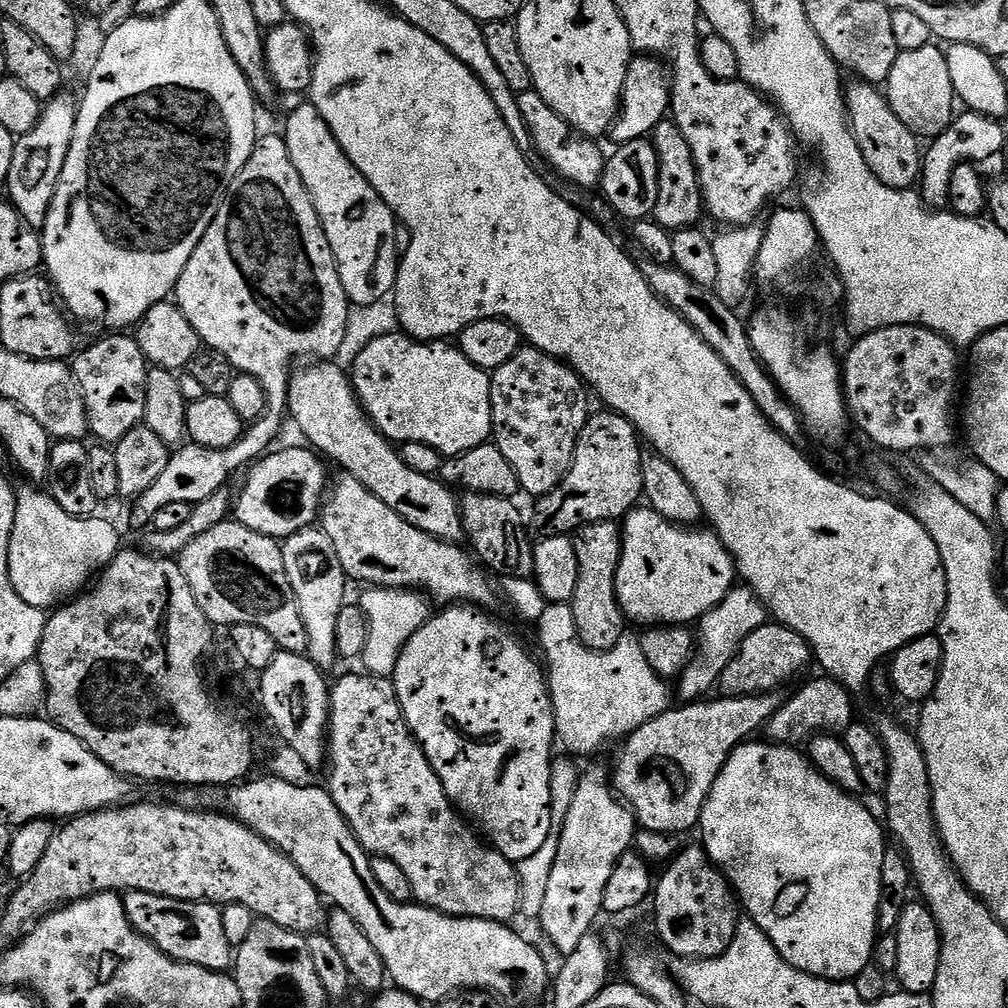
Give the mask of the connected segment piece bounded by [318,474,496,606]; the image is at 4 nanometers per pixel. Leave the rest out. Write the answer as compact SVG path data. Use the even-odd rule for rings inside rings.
M340 474L334 484L322 505L318 524L326 538L334 542L334 554L338 554L342 570L353 581L365 580L365 585L377 588L423 589L444 606L461 602L489 606L495 602L489 573L459 543L445 542L418 530L350 475Z

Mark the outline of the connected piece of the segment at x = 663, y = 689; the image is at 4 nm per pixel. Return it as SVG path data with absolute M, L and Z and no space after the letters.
M503 577L504 596L512 603L512 608L524 620L536 620L536 636L540 639L540 648L544 651L543 663L546 665L548 692L552 696L552 709L556 719L556 735L559 743L564 743L563 751L573 757L588 756L596 752L607 740L623 741L631 736L638 726L650 722L650 718L658 718L658 714L673 707L674 696L668 693L665 677L655 672L646 662L646 654L642 654L642 646L635 635L626 634L614 646L605 652L590 650L576 636L574 614L571 603L549 604L538 590L535 579Z

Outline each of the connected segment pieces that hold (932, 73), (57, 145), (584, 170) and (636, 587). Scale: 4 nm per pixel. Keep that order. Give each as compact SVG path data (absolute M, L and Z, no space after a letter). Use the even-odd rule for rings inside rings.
M935 43L927 44L920 50L900 52L894 62L894 68L890 72L890 78L884 83L885 99L898 115L899 120L917 136L934 138L945 131L952 124L956 116L956 99L953 90L953 82L950 79L949 62L947 53Z
M68 90L43 105L40 120L26 135L19 137L13 146L13 162L10 165L7 183L7 199L26 218L26 222L37 230L43 229L54 202L56 187L62 174L62 166L68 157L70 142L74 138L78 100Z
M535 90L521 92L518 95L518 110L522 110L522 118L526 118L526 126L534 138L534 146L540 158L548 160L548 164L564 180L580 190L595 189L604 173L606 152L599 148L595 139L577 132L572 125L566 123Z
M637 506L624 517L622 521L622 531L624 541L622 542L622 558L618 562L618 574L616 575L616 597L620 603L620 608L624 612L625 617L629 621L637 620L638 623L644 624L640 626L688 626L693 622L699 621L700 617L705 616L710 609L718 606L722 602L722 598L726 598L726 594L737 583L738 573L736 564L732 560L731 554L726 550L726 546L716 537L715 531L696 532L700 530L681 530L671 520L662 518L652 508L647 506Z

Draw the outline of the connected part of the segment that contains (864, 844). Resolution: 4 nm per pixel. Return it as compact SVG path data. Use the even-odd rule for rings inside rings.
M745 742L732 752L732 757L722 766L714 786L710 790L708 800L704 803L704 809L700 815L698 832L704 835L702 847L707 850L712 863L724 873L733 892L736 893L747 919L752 920L770 938L770 942L778 950L778 954L790 966L802 970L811 976L817 976L823 980L839 980L852 982L856 975L867 964L873 963L872 950L878 939L878 902L882 894L882 862L886 851L886 828L883 823L876 821L876 816L851 792L843 792L834 782L830 782L812 767L807 755L803 751L786 744L774 744L763 742Z

